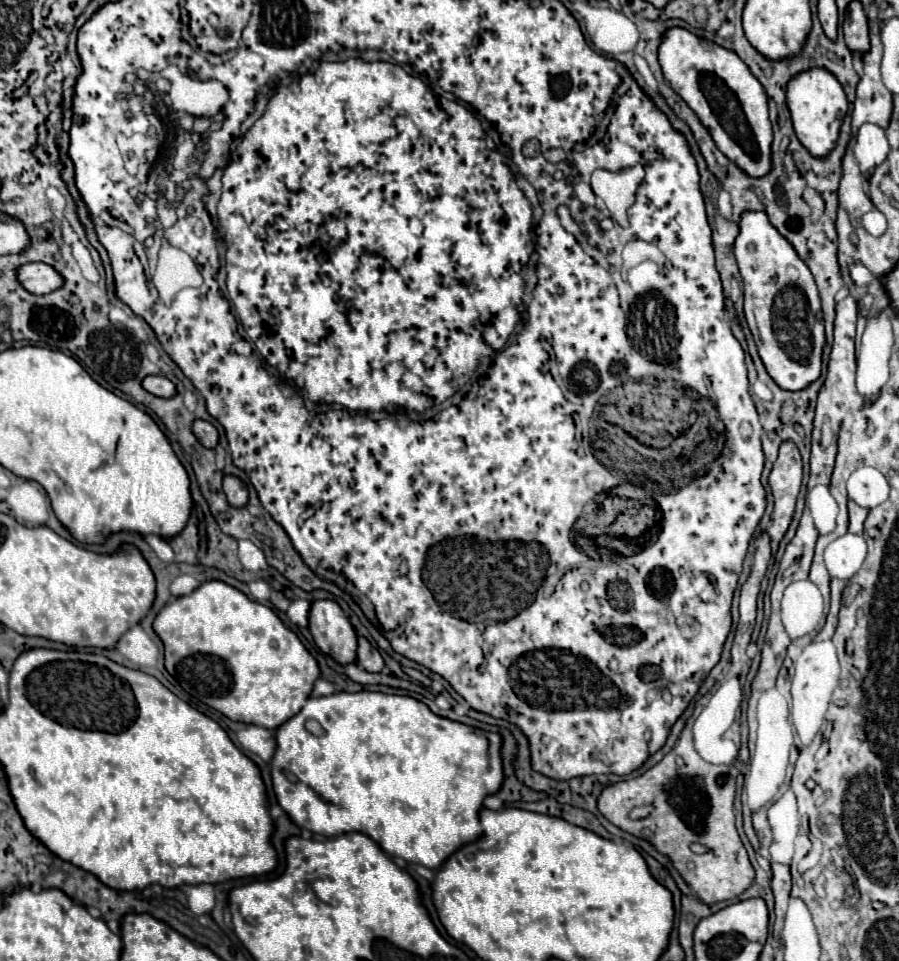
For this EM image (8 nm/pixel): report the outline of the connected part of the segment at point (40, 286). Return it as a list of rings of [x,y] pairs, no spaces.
[[[27,263],[19,267],[19,283],[35,295],[51,293],[63,285],[63,277],[45,263]]]

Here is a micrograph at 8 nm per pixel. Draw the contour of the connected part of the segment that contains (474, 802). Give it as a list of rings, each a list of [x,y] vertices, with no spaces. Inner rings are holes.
[[[361,691],[309,697],[295,717],[275,729],[275,741],[277,749],[269,763],[273,791],[293,823],[325,837],[351,831],[365,833],[385,853],[429,869],[441,867],[451,853],[481,835],[479,811],[483,799],[495,793],[503,779],[501,755],[497,749],[489,749],[487,735],[443,719],[425,703],[407,695]],[[307,719],[317,719],[325,735],[311,735],[305,729]],[[285,771],[293,777],[285,777]]]

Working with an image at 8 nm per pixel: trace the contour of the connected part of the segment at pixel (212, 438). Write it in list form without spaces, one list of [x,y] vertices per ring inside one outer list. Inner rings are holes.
[[[195,419],[193,421],[193,433],[195,433],[195,437],[199,439],[199,443],[203,445],[203,447],[215,447],[217,445],[217,429],[211,425],[211,423],[207,423],[207,421],[201,421],[201,419]]]

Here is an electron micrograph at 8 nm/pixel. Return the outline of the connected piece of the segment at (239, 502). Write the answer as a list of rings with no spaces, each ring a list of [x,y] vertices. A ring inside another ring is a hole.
[[[227,475],[223,479],[223,491],[225,491],[227,499],[229,499],[229,505],[243,507],[247,503],[247,487],[245,487],[245,483],[239,477]]]

